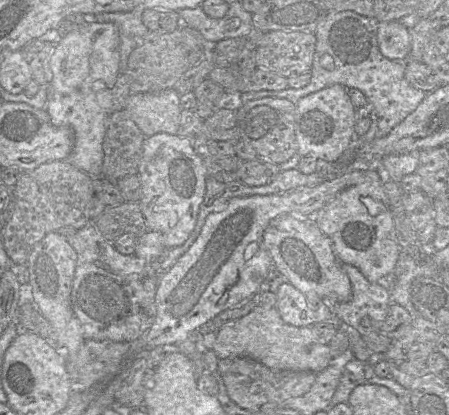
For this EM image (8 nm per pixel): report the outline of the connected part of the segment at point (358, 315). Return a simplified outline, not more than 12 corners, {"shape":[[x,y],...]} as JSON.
{"shape":[[341,264],[351,297],[334,314],[362,336],[378,332],[389,288]]}

